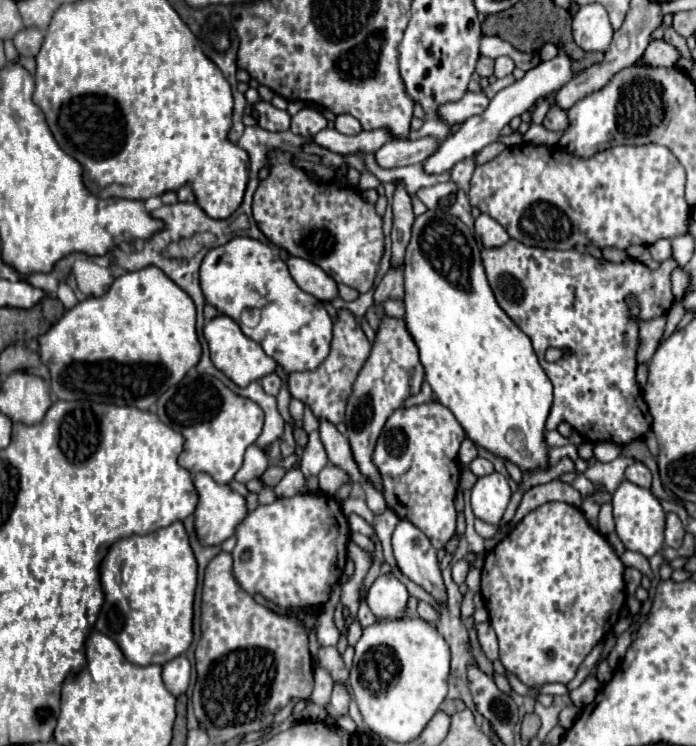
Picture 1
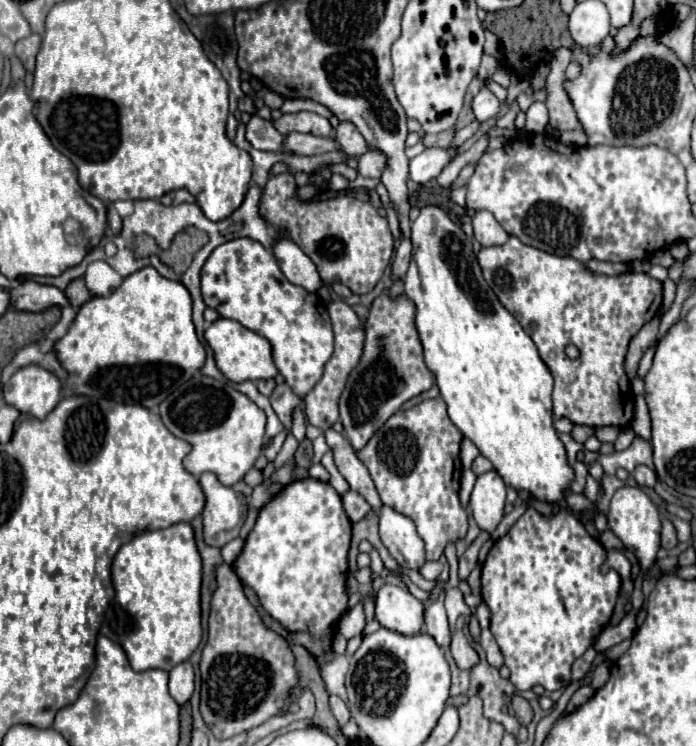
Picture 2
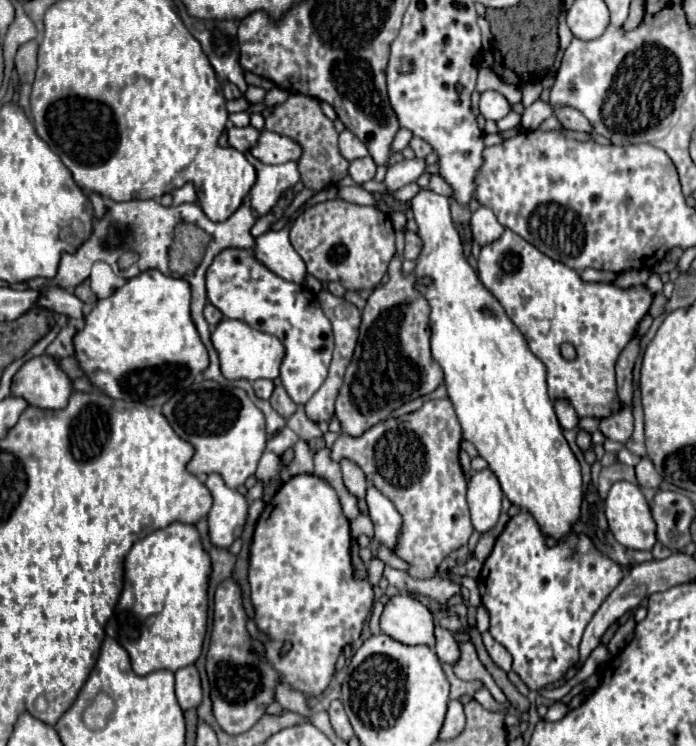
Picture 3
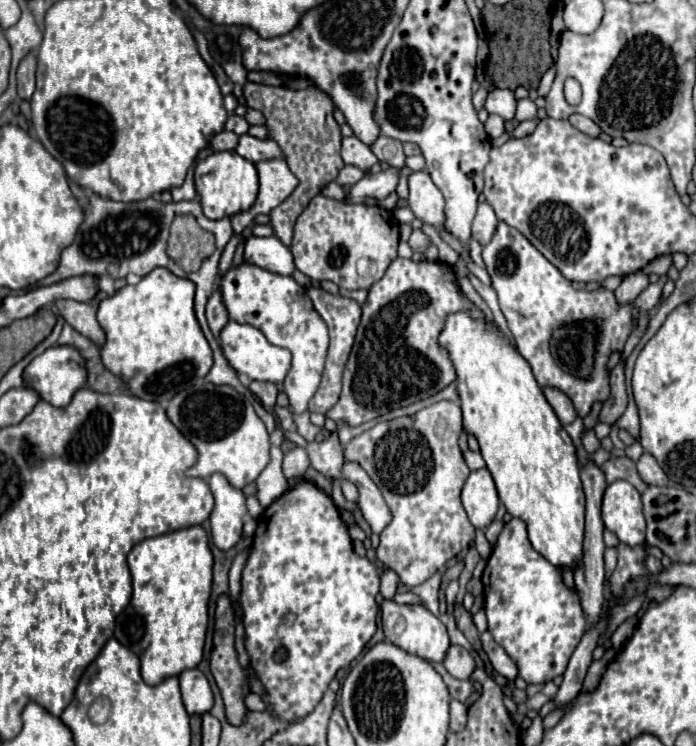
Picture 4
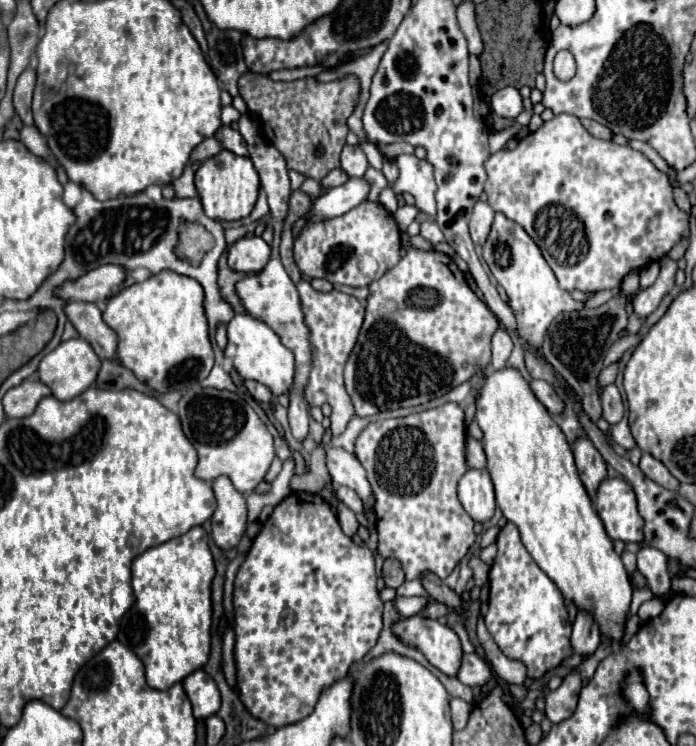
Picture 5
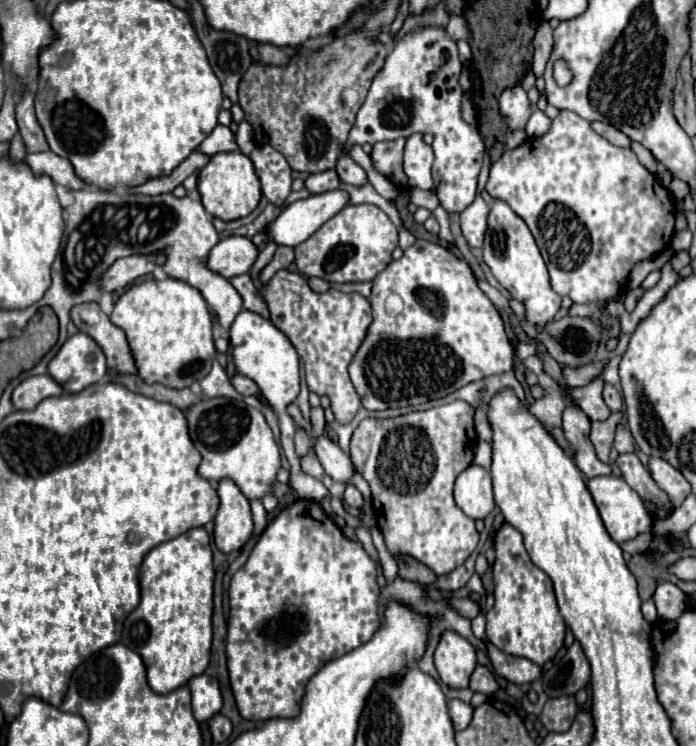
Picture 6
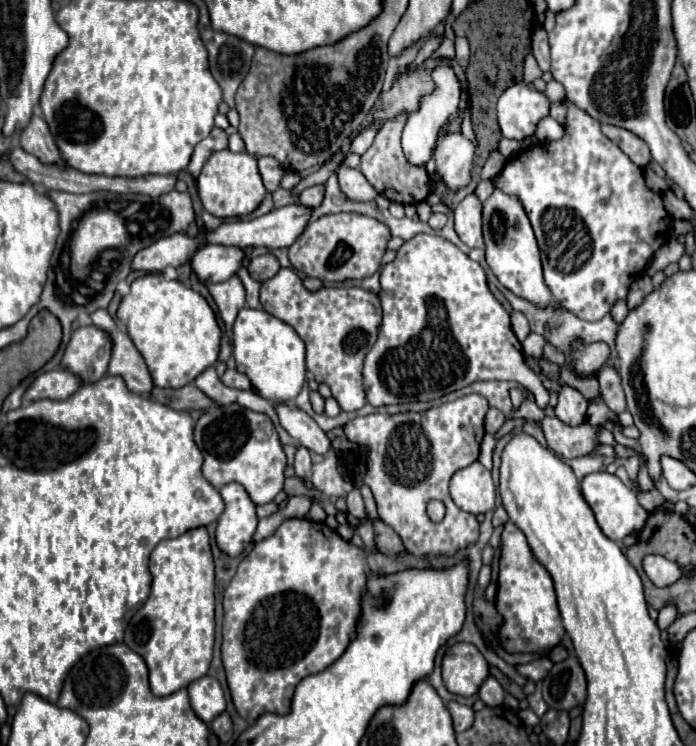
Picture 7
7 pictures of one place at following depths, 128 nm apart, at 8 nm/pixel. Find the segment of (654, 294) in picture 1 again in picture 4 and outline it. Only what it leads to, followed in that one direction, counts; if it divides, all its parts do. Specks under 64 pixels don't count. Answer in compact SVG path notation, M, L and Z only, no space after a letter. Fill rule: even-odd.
M506 222L498 224L494 238L484 246L482 258L518 352L530 362L538 384L542 388L552 386L562 390L574 402L578 416L588 416L594 402L606 402L610 396L608 358L612 352L622 352L632 332L632 320L638 314L638 308L634 304L618 304L610 290L576 290L554 264L550 264L516 228L510 228ZM588 318L596 324L596 364L592 376L580 380L578 376L560 370L552 360L550 338L560 324L576 324Z

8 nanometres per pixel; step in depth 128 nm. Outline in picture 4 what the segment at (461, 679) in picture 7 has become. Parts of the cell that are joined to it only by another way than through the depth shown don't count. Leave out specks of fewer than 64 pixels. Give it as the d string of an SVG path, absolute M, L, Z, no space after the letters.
M384 600L382 604L382 630L388 642L400 646L402 650L422 656L430 662L442 662L450 646L446 626L422 604L396 604L394 600Z

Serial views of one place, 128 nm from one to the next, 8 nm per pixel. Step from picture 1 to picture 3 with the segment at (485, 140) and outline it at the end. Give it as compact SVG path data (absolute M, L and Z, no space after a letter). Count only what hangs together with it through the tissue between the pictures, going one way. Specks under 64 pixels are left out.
M410 158L398 164L392 164L386 172L384 184L390 190L398 190L410 182L416 182L426 172L426 160L424 158Z

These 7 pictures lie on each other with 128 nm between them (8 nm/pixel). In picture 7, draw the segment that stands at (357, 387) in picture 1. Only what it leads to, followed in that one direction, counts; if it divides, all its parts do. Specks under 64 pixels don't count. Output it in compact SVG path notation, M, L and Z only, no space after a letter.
M418 234L406 240L394 262L382 268L380 286L380 332L362 366L362 384L368 404L378 408L412 400L426 402L478 380L516 380L536 396L540 408L548 406L548 390L544 390L540 376L526 364L522 346L510 328L510 316L490 292L482 266L470 260L452 242L432 234Z

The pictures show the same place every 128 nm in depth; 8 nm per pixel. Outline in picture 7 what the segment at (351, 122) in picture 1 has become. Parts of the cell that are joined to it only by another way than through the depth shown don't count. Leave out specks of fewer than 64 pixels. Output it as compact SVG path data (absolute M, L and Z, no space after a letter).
M340 166L338 170L338 182L342 192L356 202L366 202L366 200L374 200L378 196L378 192L372 188L372 184L366 180L366 176L358 170L358 168L348 168L348 166Z

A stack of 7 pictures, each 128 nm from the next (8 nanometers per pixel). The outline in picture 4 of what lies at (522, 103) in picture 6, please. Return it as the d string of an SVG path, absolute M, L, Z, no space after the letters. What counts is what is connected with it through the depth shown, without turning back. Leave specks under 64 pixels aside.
M500 88L488 92L484 108L488 110L488 114L498 114L504 120L512 120L514 112L516 112L514 92L512 90L500 90Z

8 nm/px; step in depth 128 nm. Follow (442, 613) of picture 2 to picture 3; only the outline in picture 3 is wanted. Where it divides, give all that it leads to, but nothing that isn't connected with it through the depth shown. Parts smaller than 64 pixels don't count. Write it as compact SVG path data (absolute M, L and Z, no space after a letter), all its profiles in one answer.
M436 622L436 630L434 630L434 636L436 636L436 654L442 662L448 662L448 664L454 664L460 656L458 652L458 642L454 640L454 636L450 634L450 630L446 630L444 626L440 626Z

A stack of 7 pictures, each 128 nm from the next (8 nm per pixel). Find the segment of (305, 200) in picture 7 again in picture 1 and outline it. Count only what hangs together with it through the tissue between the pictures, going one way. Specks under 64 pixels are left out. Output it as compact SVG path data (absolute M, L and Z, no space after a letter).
M424 136L418 140L394 138L384 144L374 156L382 168L396 168L424 162L428 156L432 156L432 152L436 152L438 146L440 142L436 142L432 136Z

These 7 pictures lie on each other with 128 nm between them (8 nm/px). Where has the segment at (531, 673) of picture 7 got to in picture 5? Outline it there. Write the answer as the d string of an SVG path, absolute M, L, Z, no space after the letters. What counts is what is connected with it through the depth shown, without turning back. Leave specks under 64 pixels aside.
M480 618L480 622L478 622L478 640L480 640L480 644L482 644L484 652L486 652L488 662L492 664L492 670L494 670L502 680L506 680L506 682L510 682L510 684L524 684L524 680L526 680L526 666L524 666L522 662L518 662L518 660L506 658L506 656L500 652L500 648L498 648L496 642L492 640L492 636L488 634L482 618Z

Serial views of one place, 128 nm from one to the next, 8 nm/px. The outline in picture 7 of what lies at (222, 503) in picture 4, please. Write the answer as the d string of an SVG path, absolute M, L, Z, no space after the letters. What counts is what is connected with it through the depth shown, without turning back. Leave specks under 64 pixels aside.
M236 482L220 488L220 494L224 498L226 508L218 518L216 544L224 554L240 556L252 542L258 524L256 506L252 504L246 490Z

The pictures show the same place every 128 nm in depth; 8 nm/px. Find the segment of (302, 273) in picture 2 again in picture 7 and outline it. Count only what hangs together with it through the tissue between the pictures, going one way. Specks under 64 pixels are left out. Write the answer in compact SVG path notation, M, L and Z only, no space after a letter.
M208 244L192 256L192 270L198 274L202 284L224 282L232 278L244 260L244 250L238 246Z

